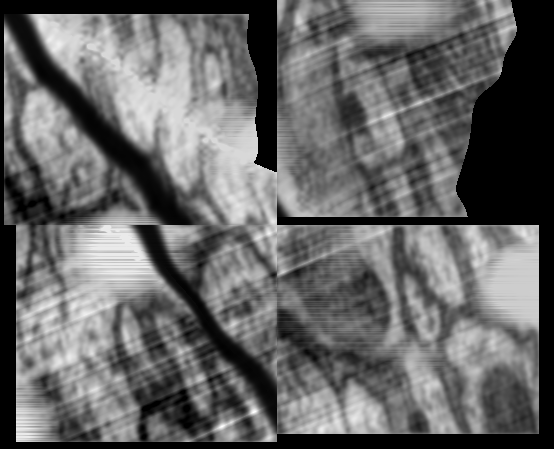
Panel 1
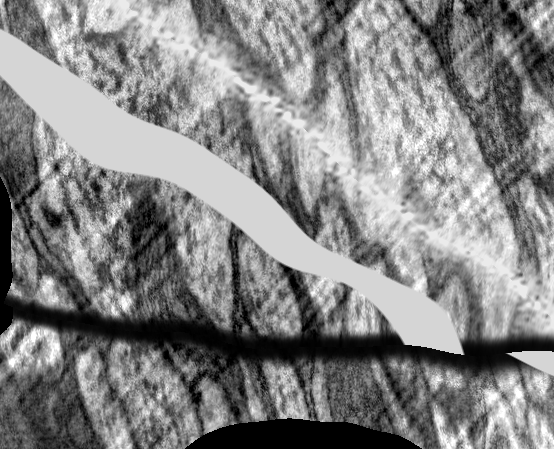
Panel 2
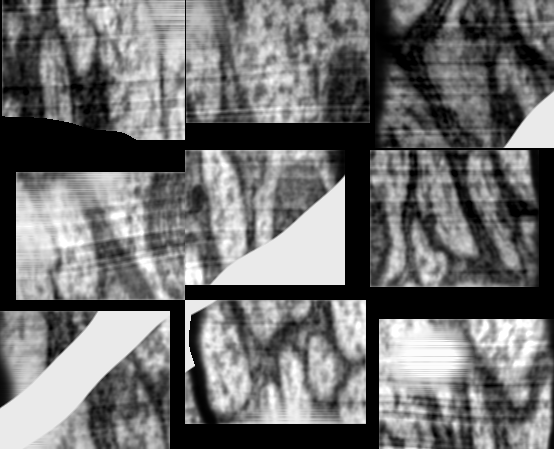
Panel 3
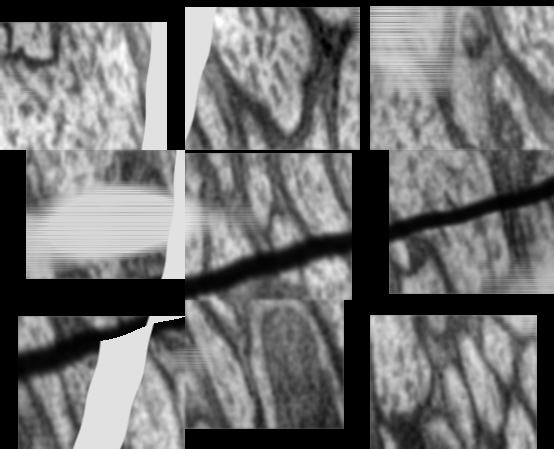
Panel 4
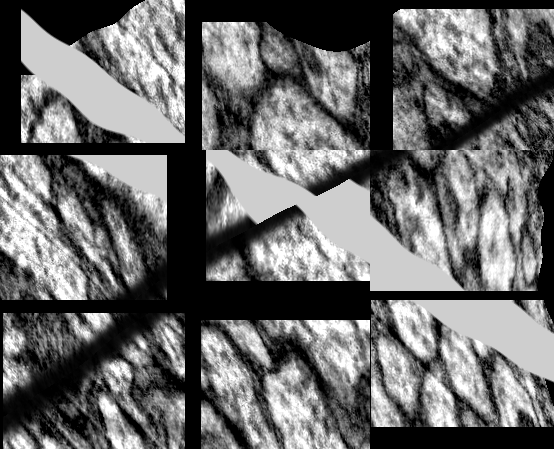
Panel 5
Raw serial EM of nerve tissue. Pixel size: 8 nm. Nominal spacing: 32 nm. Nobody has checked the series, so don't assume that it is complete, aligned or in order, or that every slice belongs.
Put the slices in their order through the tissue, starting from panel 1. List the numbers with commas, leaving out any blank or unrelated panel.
1, 3, 5, 4, 2

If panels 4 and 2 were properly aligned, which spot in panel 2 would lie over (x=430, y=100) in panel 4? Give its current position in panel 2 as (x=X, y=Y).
(x=431, y=60)

